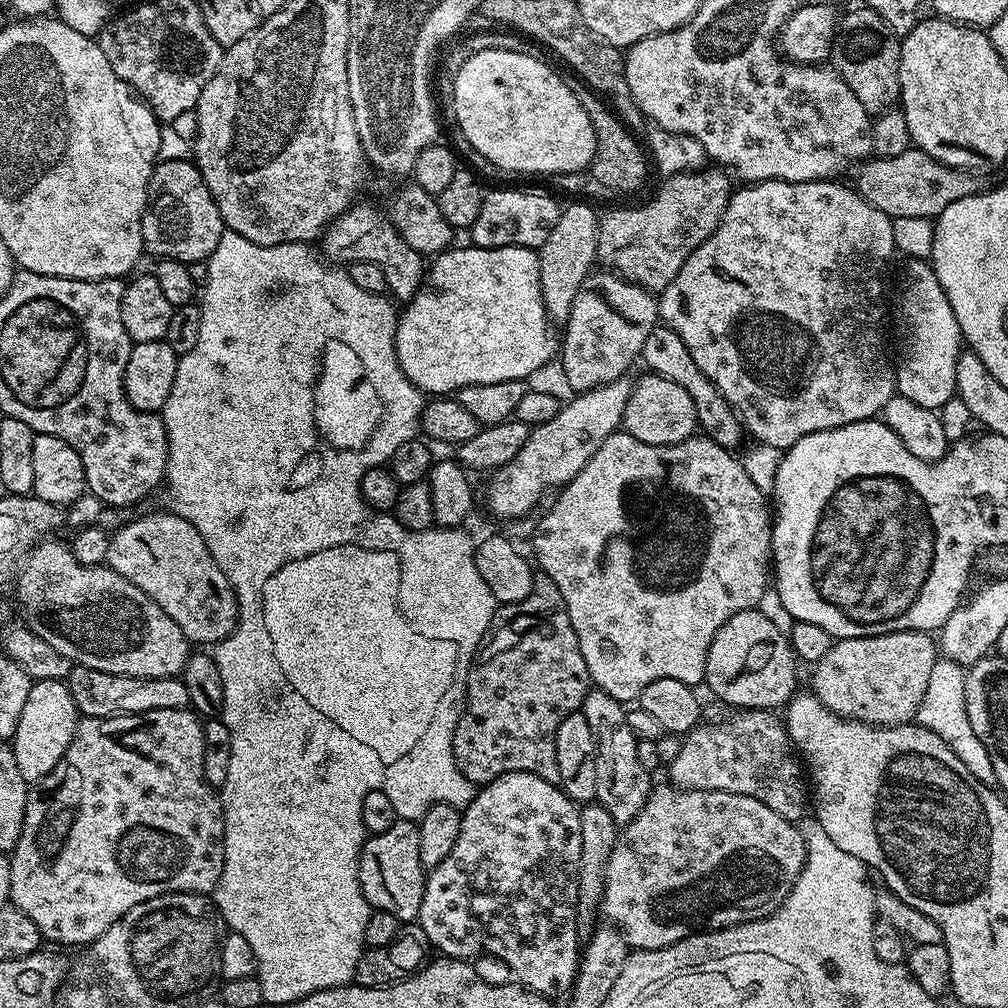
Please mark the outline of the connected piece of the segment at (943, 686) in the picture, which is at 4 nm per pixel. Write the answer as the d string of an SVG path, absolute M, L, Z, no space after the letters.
M937 659L934 670L930 670L930 682L926 682L926 695L916 711L915 723L926 730L938 734L954 754L962 761L962 766L978 778L978 782L989 786L996 784L994 766L990 763L990 754L986 754L986 746L982 746L982 738L974 734L974 726L970 726L970 718L966 714L966 690L964 689L965 669L953 660Z

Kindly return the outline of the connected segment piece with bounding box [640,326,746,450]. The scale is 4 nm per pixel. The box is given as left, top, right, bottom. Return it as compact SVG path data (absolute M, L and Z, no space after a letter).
M657 326L646 334L646 342L642 342L640 360L645 364L647 371L654 376L670 378L670 382L678 382L690 394L694 400L694 410L696 411L696 423L702 429L703 435L709 440L718 442L723 448L736 450L740 444L740 439L745 439L746 433L744 425L736 419L736 414L732 407L726 402L726 398L716 389L714 385L698 370L698 362L690 358L690 350L686 350L686 342L667 326Z

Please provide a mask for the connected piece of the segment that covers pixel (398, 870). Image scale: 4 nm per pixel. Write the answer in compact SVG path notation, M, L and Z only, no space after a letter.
M397 818L394 826L377 836L369 835L360 850L360 885L362 894L378 912L394 914L401 922L419 917L426 869L418 854L420 825L415 820Z

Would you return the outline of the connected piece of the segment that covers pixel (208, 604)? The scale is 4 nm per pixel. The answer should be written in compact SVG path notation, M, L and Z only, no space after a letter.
M171 510L152 512L149 516L140 516L129 524L122 524L115 529L117 532L111 533L107 567L122 574L122 578L134 582L134 586L146 593L176 623L184 637L193 645L215 646L225 640L235 630L238 622L236 595L226 574L222 574L218 562L214 562L202 534L198 534L198 530L194 530L194 526L186 522L186 518L177 516Z

